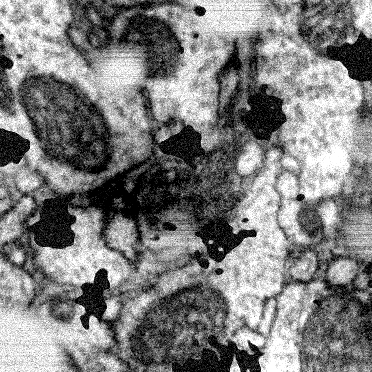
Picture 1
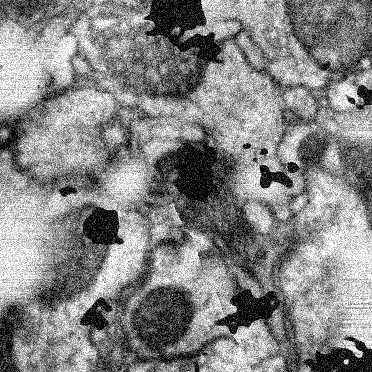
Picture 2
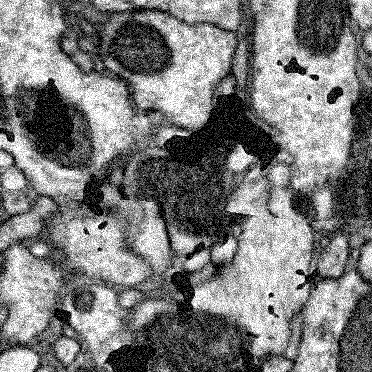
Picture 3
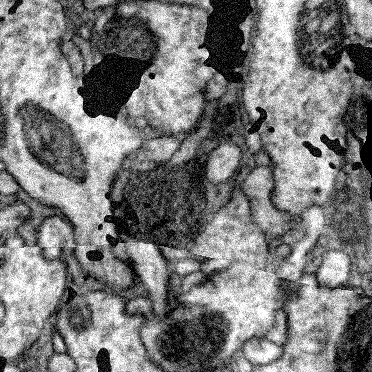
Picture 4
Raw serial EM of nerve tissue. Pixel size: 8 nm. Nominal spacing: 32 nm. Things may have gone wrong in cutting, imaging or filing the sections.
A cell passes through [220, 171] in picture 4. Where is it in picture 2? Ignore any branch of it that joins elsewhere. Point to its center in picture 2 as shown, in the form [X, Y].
[262, 218]

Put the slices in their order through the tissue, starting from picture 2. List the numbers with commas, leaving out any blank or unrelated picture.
2, 1, 3, 4

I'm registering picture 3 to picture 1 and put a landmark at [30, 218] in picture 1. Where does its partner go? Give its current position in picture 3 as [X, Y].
[47, 216]

